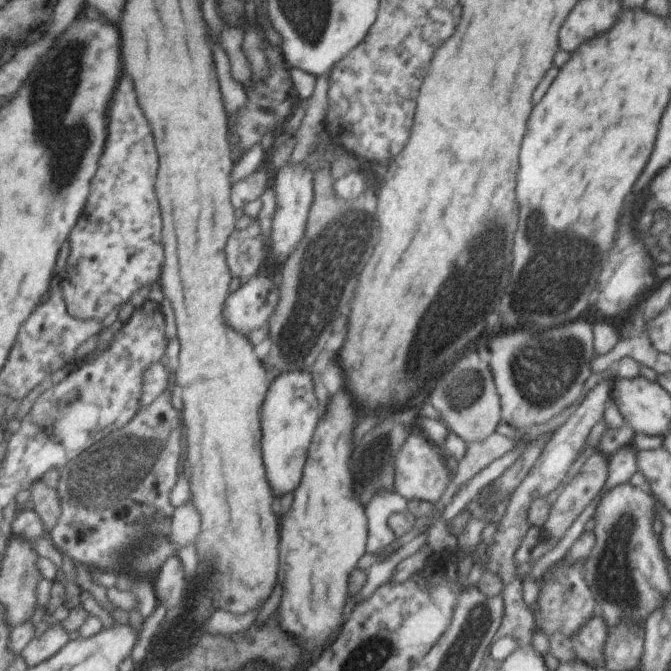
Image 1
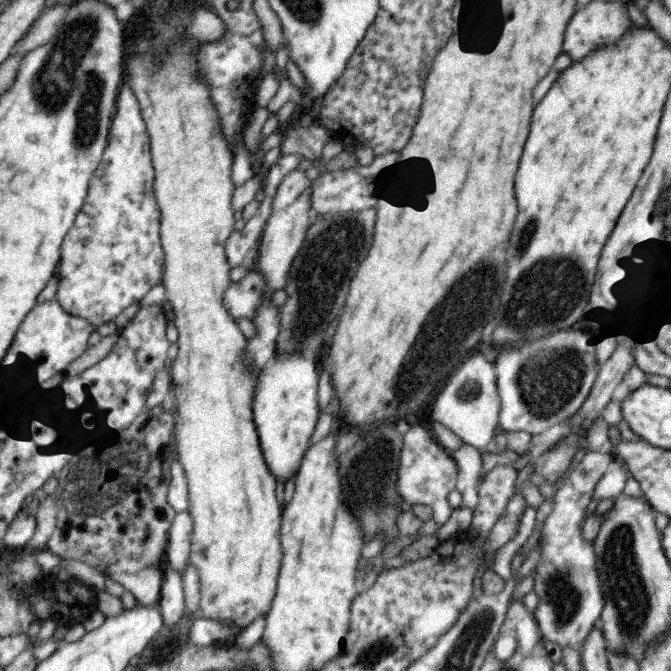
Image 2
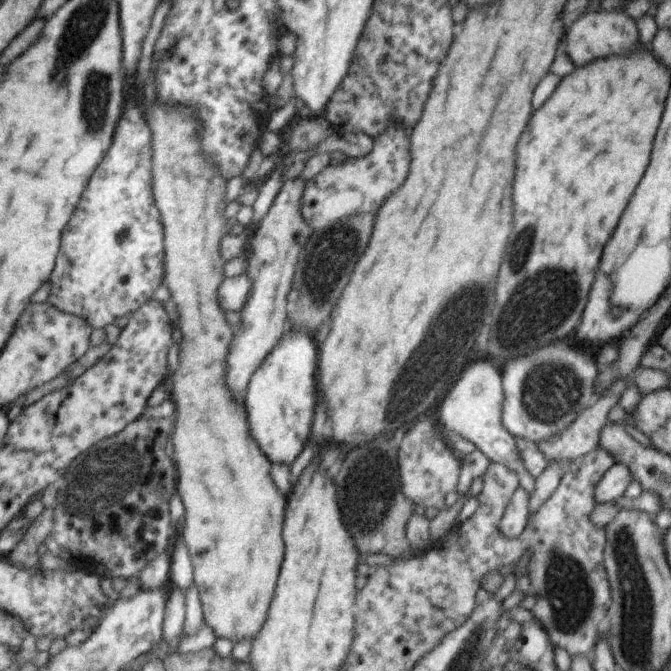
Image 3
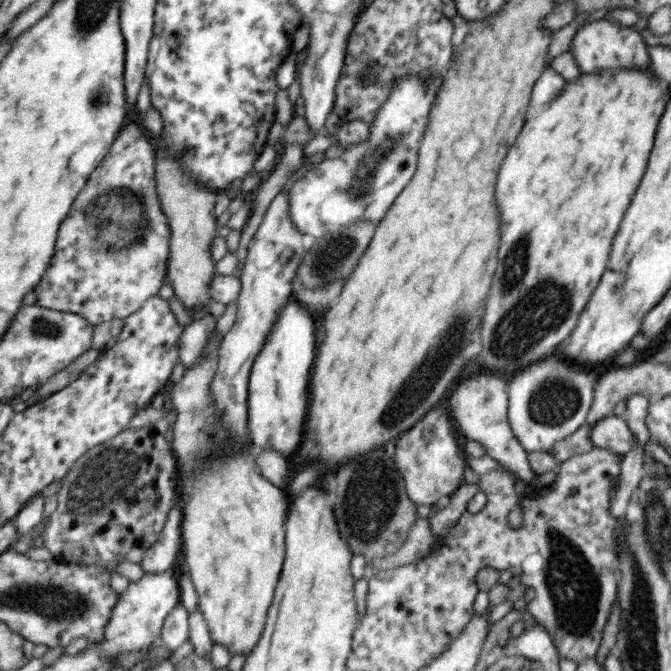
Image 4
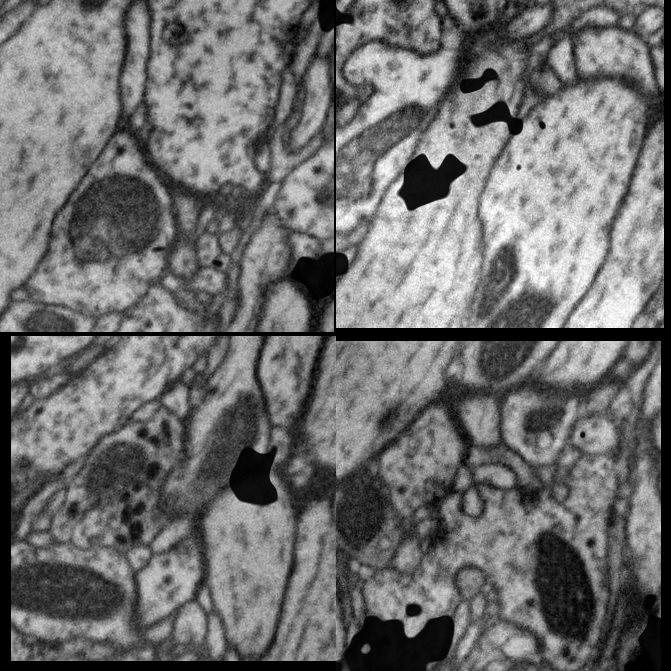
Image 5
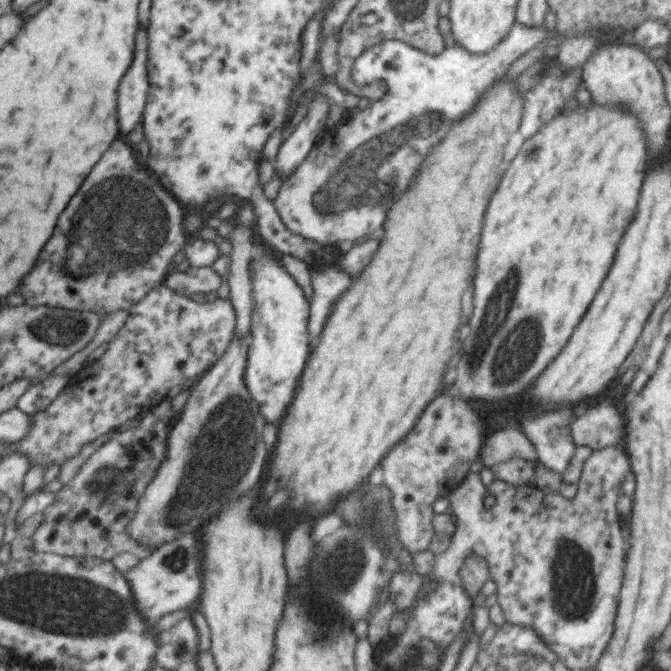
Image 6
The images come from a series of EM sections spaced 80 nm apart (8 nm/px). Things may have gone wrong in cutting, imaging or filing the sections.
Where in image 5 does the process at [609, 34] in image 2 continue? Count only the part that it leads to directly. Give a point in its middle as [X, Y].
[598, 51]

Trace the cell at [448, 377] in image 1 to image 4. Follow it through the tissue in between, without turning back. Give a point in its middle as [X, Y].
[478, 408]

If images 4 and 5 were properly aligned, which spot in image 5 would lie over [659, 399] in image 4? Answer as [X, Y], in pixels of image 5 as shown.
[649, 404]

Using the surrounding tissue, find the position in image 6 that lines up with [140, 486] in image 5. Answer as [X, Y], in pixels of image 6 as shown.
[129, 497]

